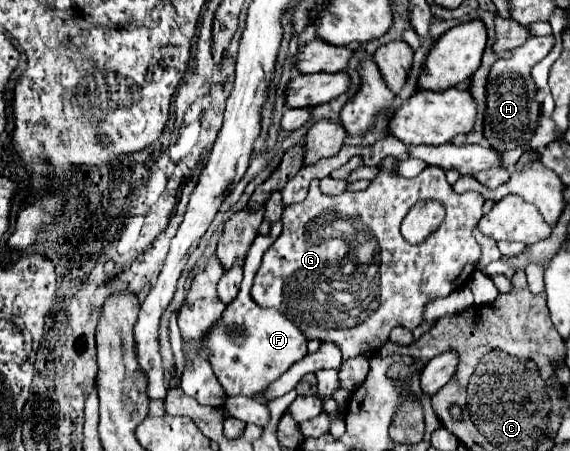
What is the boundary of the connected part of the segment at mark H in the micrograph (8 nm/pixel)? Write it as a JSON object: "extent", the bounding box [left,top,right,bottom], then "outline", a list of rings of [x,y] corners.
{"extent":[483,35,553,151],"outline":[[[553,35],[529,37],[525,45],[511,51],[511,57],[503,57],[493,63],[487,75],[487,109],[483,117],[483,135],[489,147],[495,151],[509,151],[509,145],[531,151],[529,143],[541,119],[541,103],[537,101],[537,85],[531,77],[531,69],[553,49],[553,45]]]}

